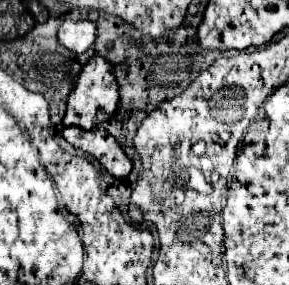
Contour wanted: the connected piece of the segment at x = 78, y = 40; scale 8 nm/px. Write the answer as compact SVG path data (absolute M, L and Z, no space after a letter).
M64 20L58 32L58 40L68 50L84 54L96 42L96 24L90 20Z

